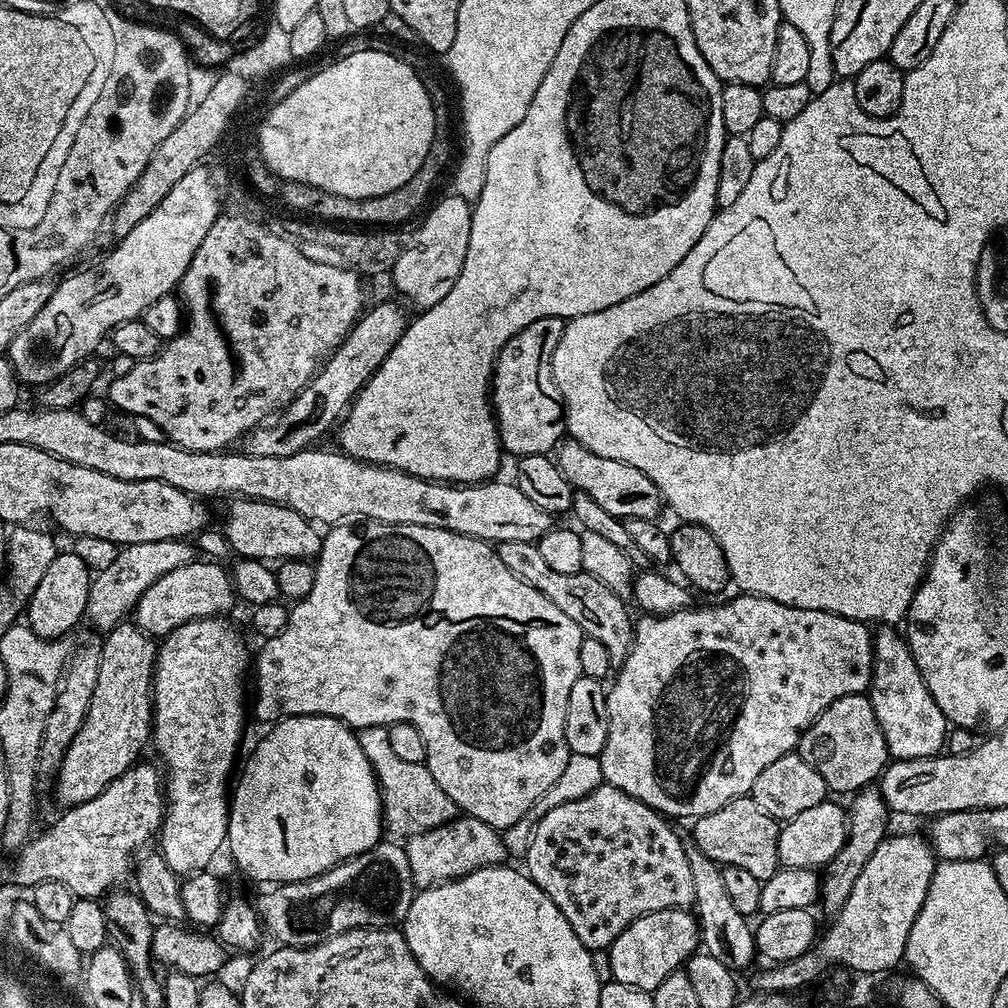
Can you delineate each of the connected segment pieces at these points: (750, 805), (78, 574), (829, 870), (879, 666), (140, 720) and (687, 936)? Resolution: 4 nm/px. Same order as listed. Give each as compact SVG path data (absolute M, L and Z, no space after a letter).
M751 795L739 796L726 806L714 810L705 816L695 817L692 828L691 843L706 854L715 864L725 868L730 866L742 866L754 878L762 882L769 880L773 874L781 867L778 858L778 838L780 837L781 825L758 802L752 800Z
M70 550L57 551L54 562L50 562L42 582L38 582L38 590L34 590L34 594L28 599L27 626L43 639L59 640L67 637L67 632L80 619L85 619L92 579L93 573L86 566L86 562L78 558L78 554Z
M869 786L860 789L851 797L852 805L847 805L846 819L848 822L848 837L844 839L842 850L834 854L834 858L825 864L820 876L820 894L818 897L819 907L824 907L829 914L835 914L850 897L854 882L858 874L869 862L874 850L878 849L880 843L889 835L888 816L890 817L890 805L882 798L880 788Z
M896 630L876 632L872 650L872 683L870 699L874 718L882 726L889 757L896 762L907 762L935 756L945 747L950 731L948 719L942 714L938 702L930 694L918 666L914 662L908 641Z
M123 622L103 637L102 662L98 666L98 683L94 686L94 698L86 710L82 730L74 734L74 742L60 759L60 767L55 769L56 800L61 809L75 808L82 802L90 802L112 780L117 780L125 770L141 759L140 751L149 743L152 735L152 671L156 668L157 645L135 623Z
M671 908L646 914L630 922L630 926L626 926L626 930L622 930L622 934L618 934L607 948L611 979L651 994L662 978L677 971L694 955L699 944L700 926L689 909Z

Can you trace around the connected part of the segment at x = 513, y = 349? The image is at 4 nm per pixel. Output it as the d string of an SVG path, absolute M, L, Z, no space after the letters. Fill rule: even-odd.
M559 316L538 318L538 322L530 322L530 326L526 326L514 338L510 338L496 357L496 367L490 385L490 400L494 405L494 419L503 451L507 455L509 452L512 458L551 453L565 435L564 402L552 373L552 355L562 338L564 325L565 321Z

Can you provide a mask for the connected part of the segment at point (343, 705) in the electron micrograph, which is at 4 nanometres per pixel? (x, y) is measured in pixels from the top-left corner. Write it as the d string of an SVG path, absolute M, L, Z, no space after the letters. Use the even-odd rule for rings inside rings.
M345 522L329 527L323 533L322 543L320 546L320 555L315 557L314 567L316 577L314 578L314 586L310 586L310 594L304 600L295 601L291 605L288 613L288 621L286 622L286 630L282 630L282 634L278 634L274 638L263 641L259 646L260 653L254 656L254 676L256 672L256 716L260 720L268 720L267 722L275 722L283 720L285 716L329 716L335 720L340 720L353 730L363 730L365 728L379 728L381 726L391 726L393 724L412 724L418 734L421 735L422 742L425 743L425 758L430 770L430 774L434 774L434 782L438 782L438 786L442 786L442 790L446 790L446 794L456 803L457 809L461 813L478 818L482 822L486 822L486 826L503 830L514 826L514 822L518 822L518 818L522 818L522 814L526 814L526 810L530 810L530 806L534 806L534 802L538 802L538 798L542 798L542 794L546 794L546 790L550 790L550 786L554 786L556 779L562 775L562 769L566 766L570 755L566 746L566 738L564 737L564 727L566 726L566 702L570 702L570 686L574 686L574 682L578 682L580 677L580 667L578 666L578 650L582 646L585 635L584 631L578 626L578 622L574 622L574 618L569 618L567 614L562 614L562 610L558 610L558 606L554 606L554 602L550 602L550 598L546 598L546 594L542 594L534 586L527 584L525 580L518 579L507 566L505 557L500 556L496 552L489 541L479 540L478 538L470 538L466 534L454 534L450 530L442 530L434 526L414 526L413 524L377 524L375 522L365 523L363 526L357 526L352 522Z

